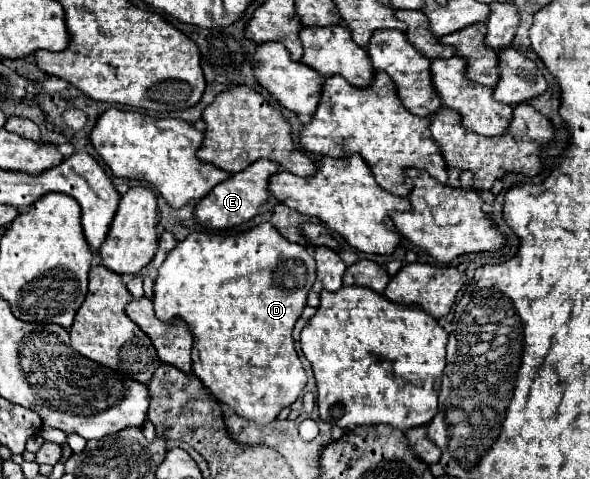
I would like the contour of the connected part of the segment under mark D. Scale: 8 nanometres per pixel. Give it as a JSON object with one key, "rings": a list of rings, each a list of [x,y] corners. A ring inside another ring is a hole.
{"rings":[[[262,223],[254,229],[248,229],[248,231],[242,231],[242,233],[234,233],[234,235],[220,235],[220,233],[190,233],[184,241],[180,241],[166,257],[166,261],[160,265],[158,269],[158,277],[156,277],[156,285],[154,285],[154,297],[152,297],[152,303],[154,303],[154,311],[158,315],[158,319],[162,321],[170,321],[172,317],[180,317],[188,323],[190,331],[192,331],[192,337],[194,337],[194,347],[192,347],[192,369],[196,373],[196,377],[210,389],[210,393],[226,403],[228,407],[232,407],[240,417],[248,419],[248,421],[254,421],[258,425],[268,425],[270,421],[274,421],[278,417],[278,413],[292,405],[304,385],[306,385],[306,371],[302,367],[302,361],[294,349],[294,339],[292,339],[292,329],[294,329],[294,323],[298,321],[304,305],[306,305],[306,295],[308,295],[308,289],[314,285],[314,279],[316,279],[316,263],[314,263],[314,257],[306,251],[304,245],[298,245],[298,243],[290,243],[286,237],[282,237],[270,223]]]}

